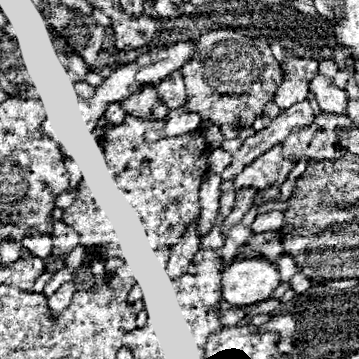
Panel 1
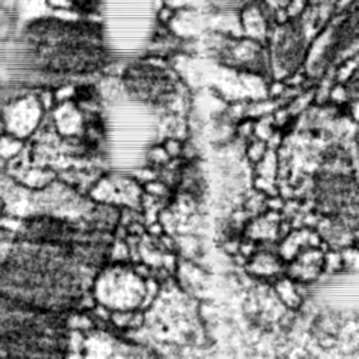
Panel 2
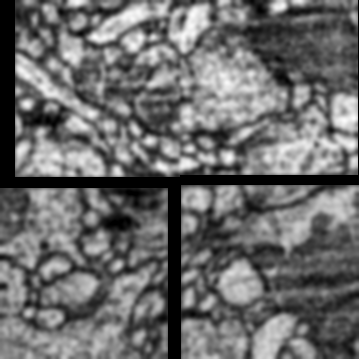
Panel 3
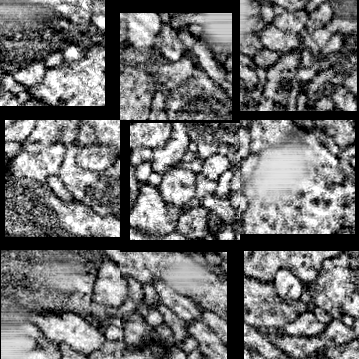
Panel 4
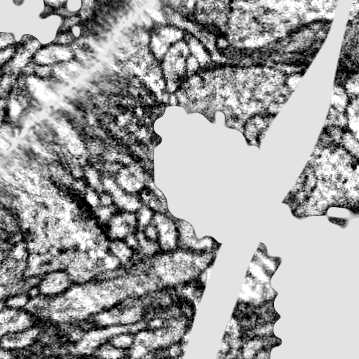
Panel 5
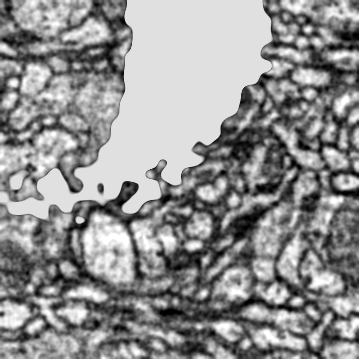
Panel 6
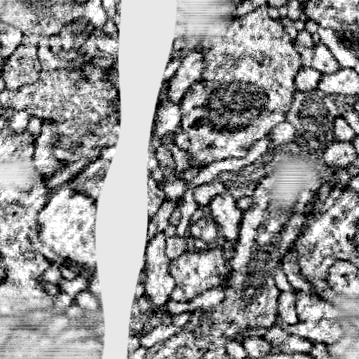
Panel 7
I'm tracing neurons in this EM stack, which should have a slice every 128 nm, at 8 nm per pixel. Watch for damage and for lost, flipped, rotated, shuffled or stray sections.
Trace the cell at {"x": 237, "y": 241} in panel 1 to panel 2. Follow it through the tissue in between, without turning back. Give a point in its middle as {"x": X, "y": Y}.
{"x": 152, "y": 285}

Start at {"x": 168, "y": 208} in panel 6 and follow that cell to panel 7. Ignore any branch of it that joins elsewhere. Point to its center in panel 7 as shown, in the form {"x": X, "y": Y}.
{"x": 158, "y": 284}

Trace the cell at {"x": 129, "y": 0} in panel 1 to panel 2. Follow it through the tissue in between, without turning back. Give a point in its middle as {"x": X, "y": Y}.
{"x": 254, "y": 23}

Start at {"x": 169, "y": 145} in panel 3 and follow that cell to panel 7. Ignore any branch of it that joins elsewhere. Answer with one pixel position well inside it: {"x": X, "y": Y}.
{"x": 227, "y": 216}

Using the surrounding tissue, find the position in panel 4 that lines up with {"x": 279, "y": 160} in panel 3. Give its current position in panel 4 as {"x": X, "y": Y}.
{"x": 83, "y": 162}

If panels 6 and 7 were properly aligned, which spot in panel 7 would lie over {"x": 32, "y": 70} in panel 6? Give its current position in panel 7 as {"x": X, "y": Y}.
{"x": 13, "y": 67}

